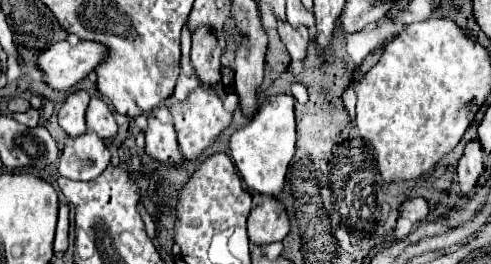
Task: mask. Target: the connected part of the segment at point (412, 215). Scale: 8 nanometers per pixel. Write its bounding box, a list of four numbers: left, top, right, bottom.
[400,199,430,225]

